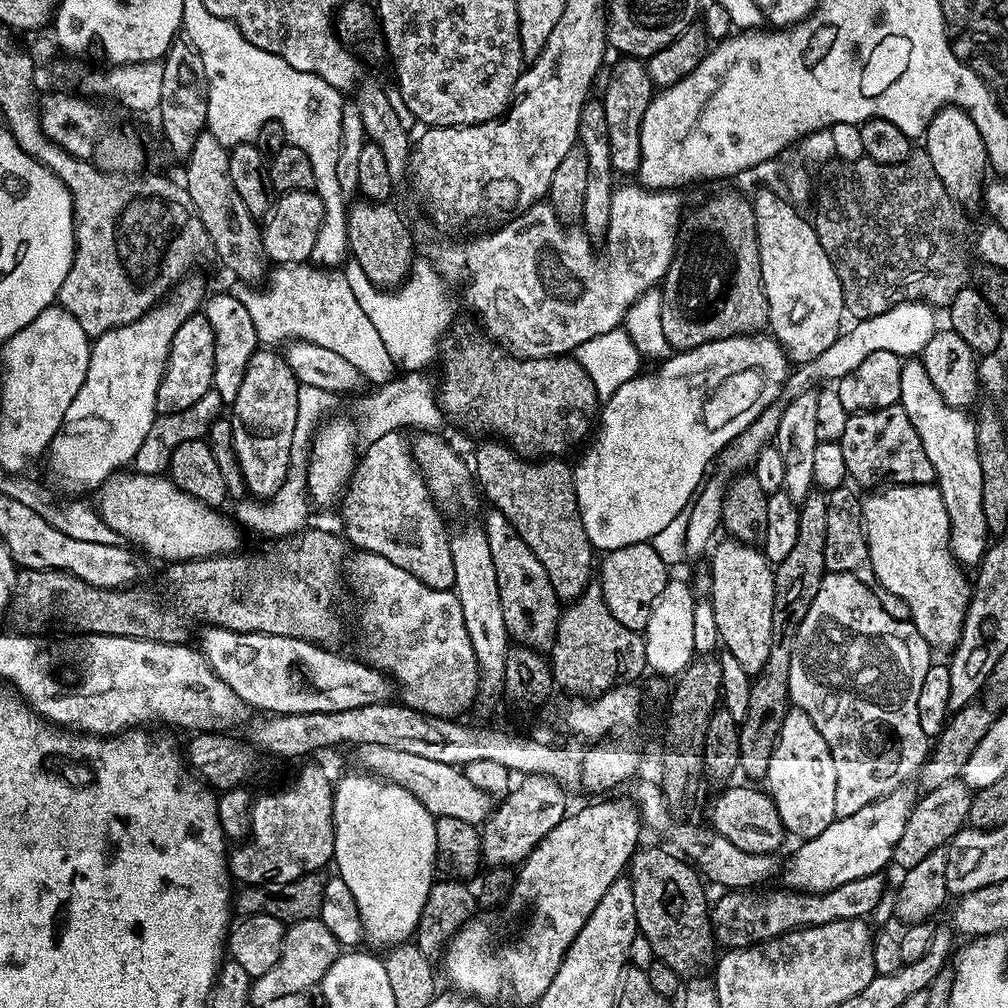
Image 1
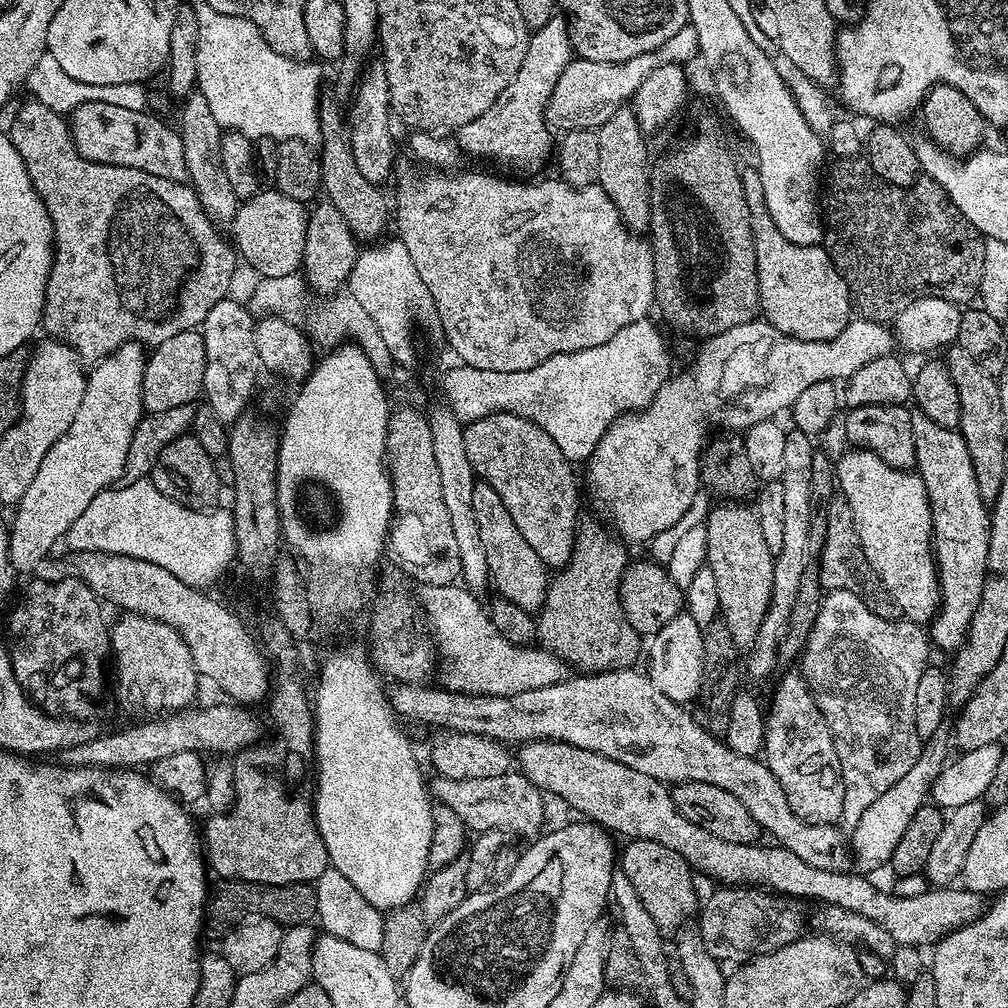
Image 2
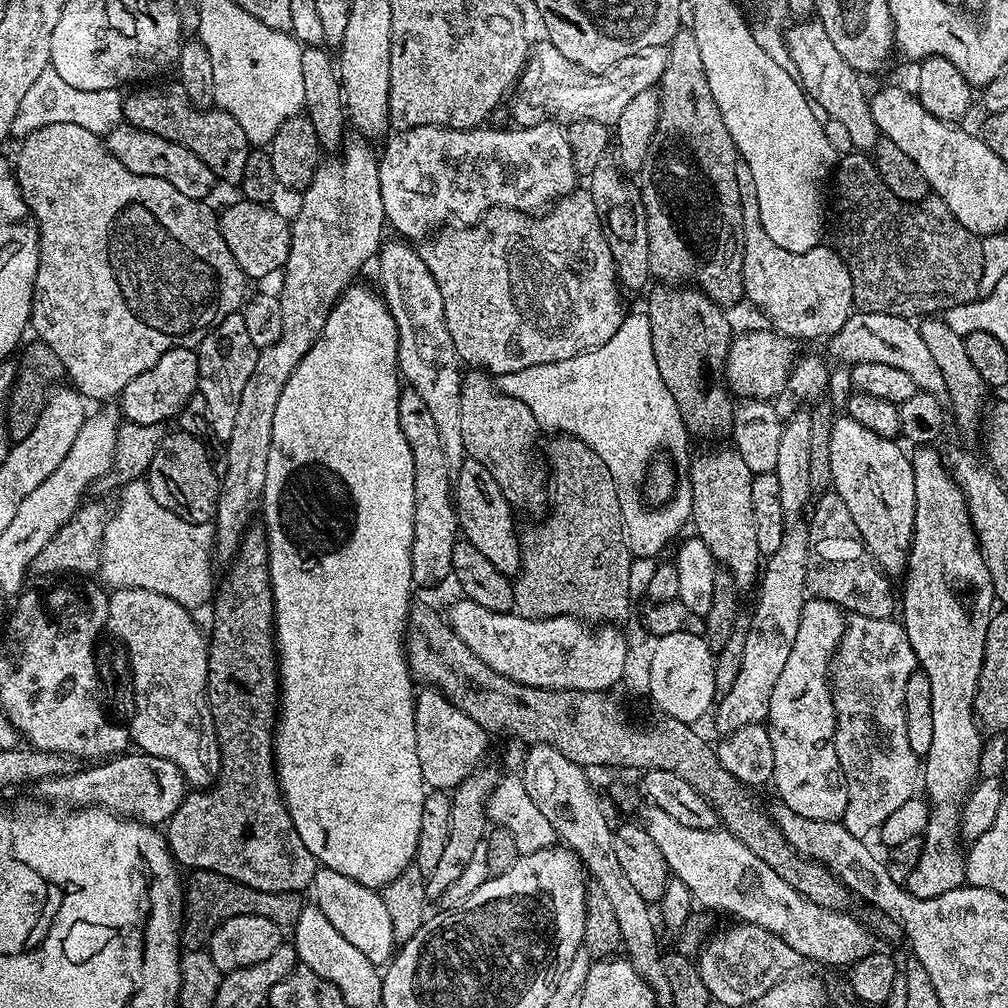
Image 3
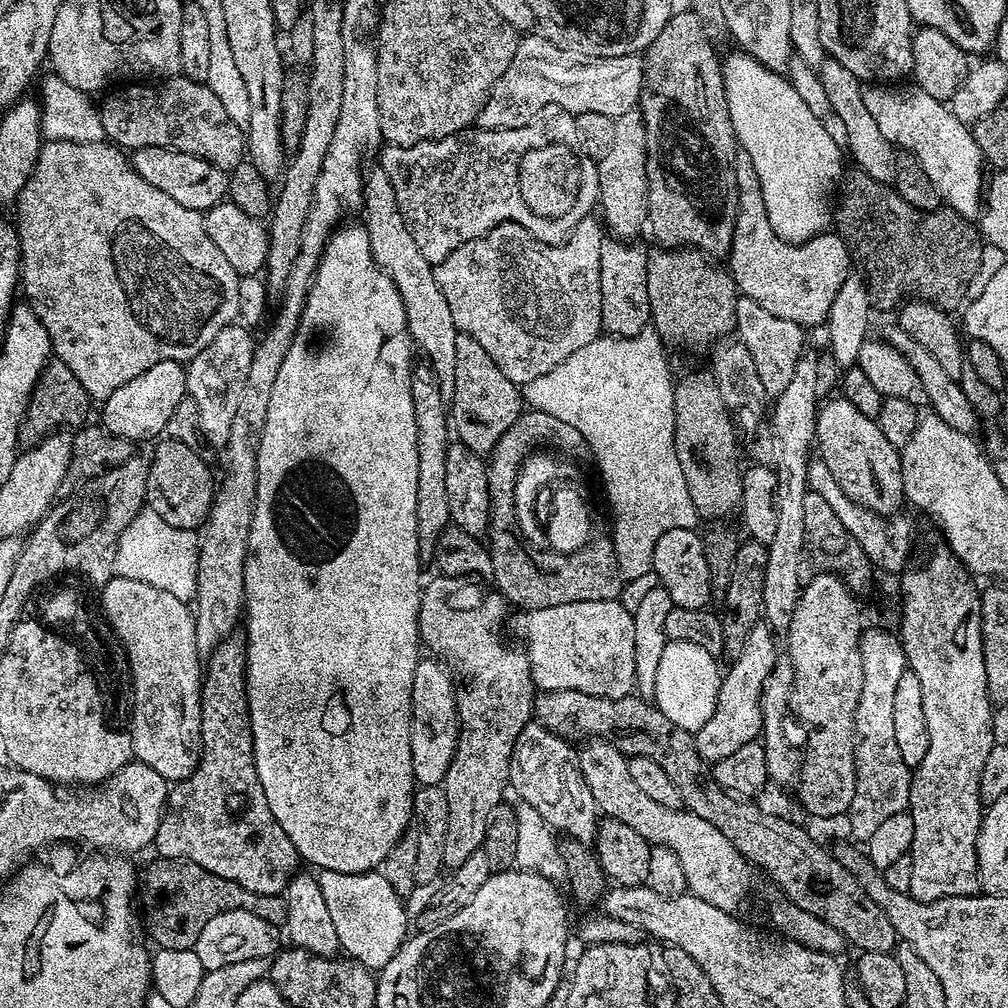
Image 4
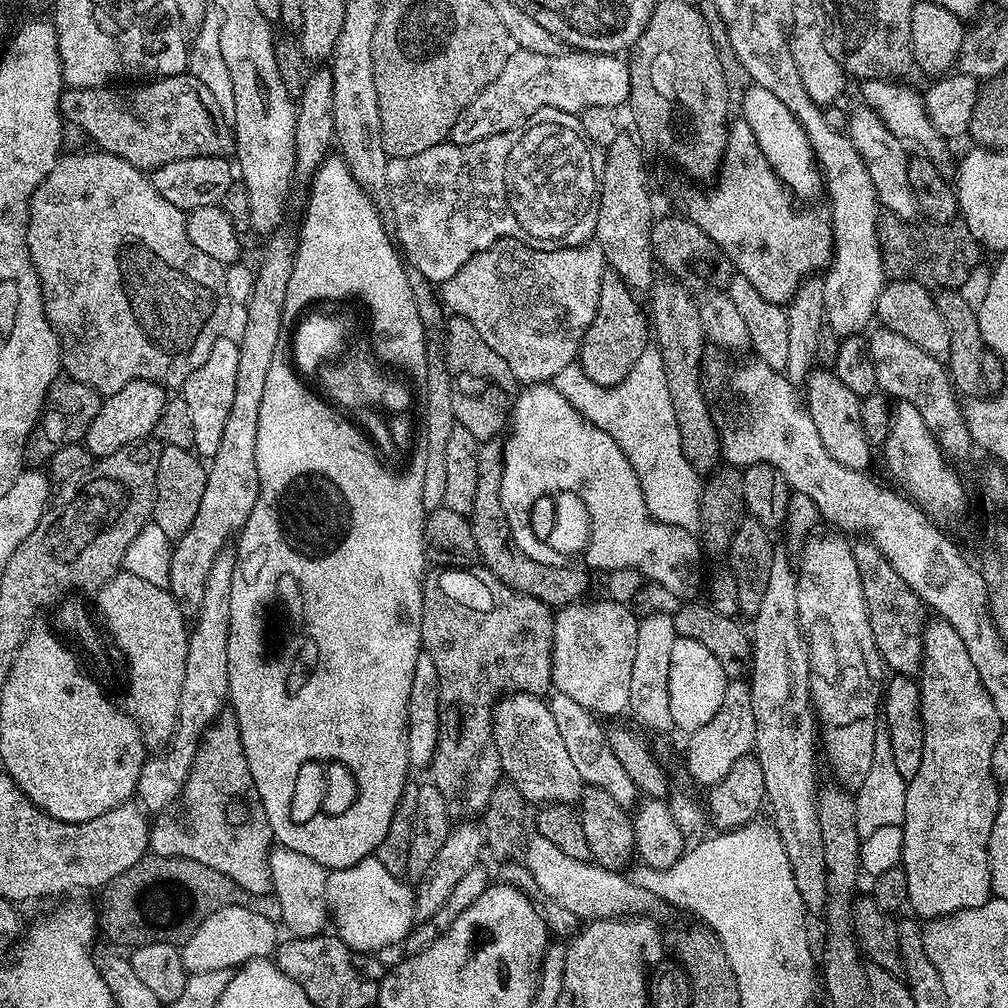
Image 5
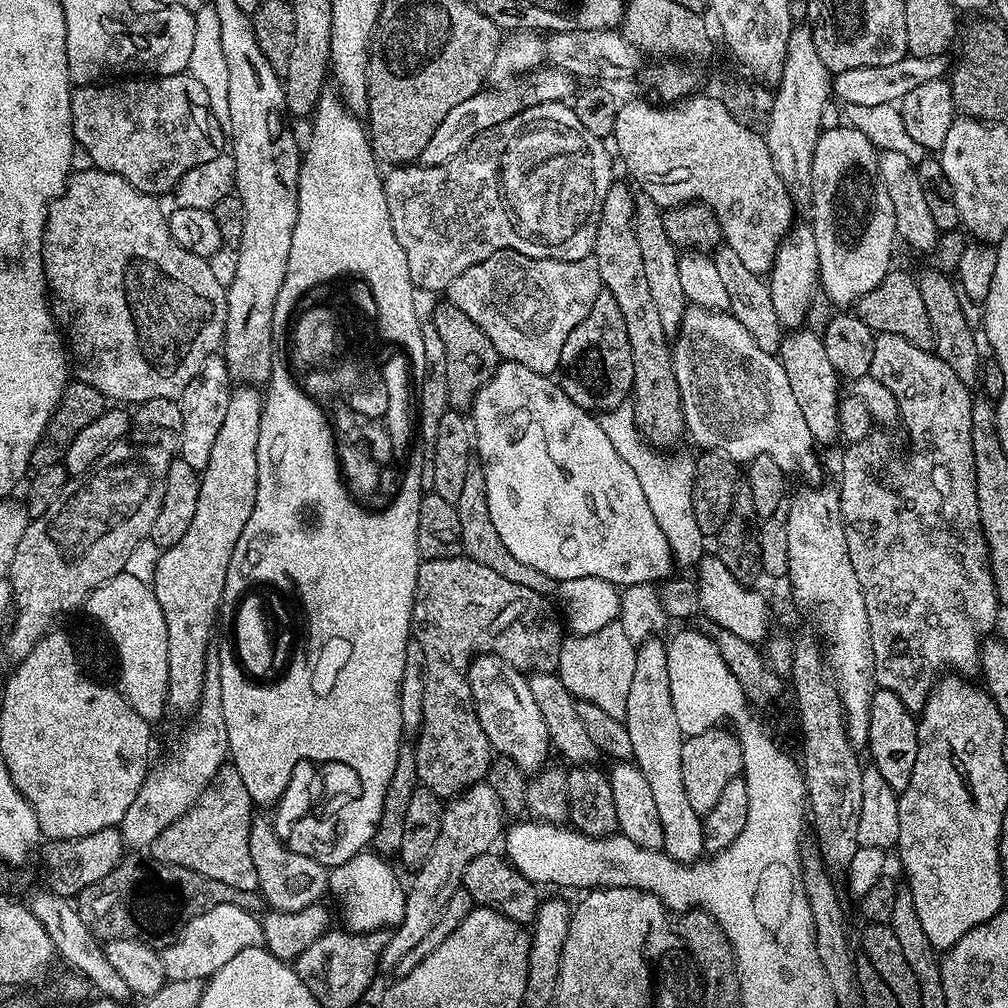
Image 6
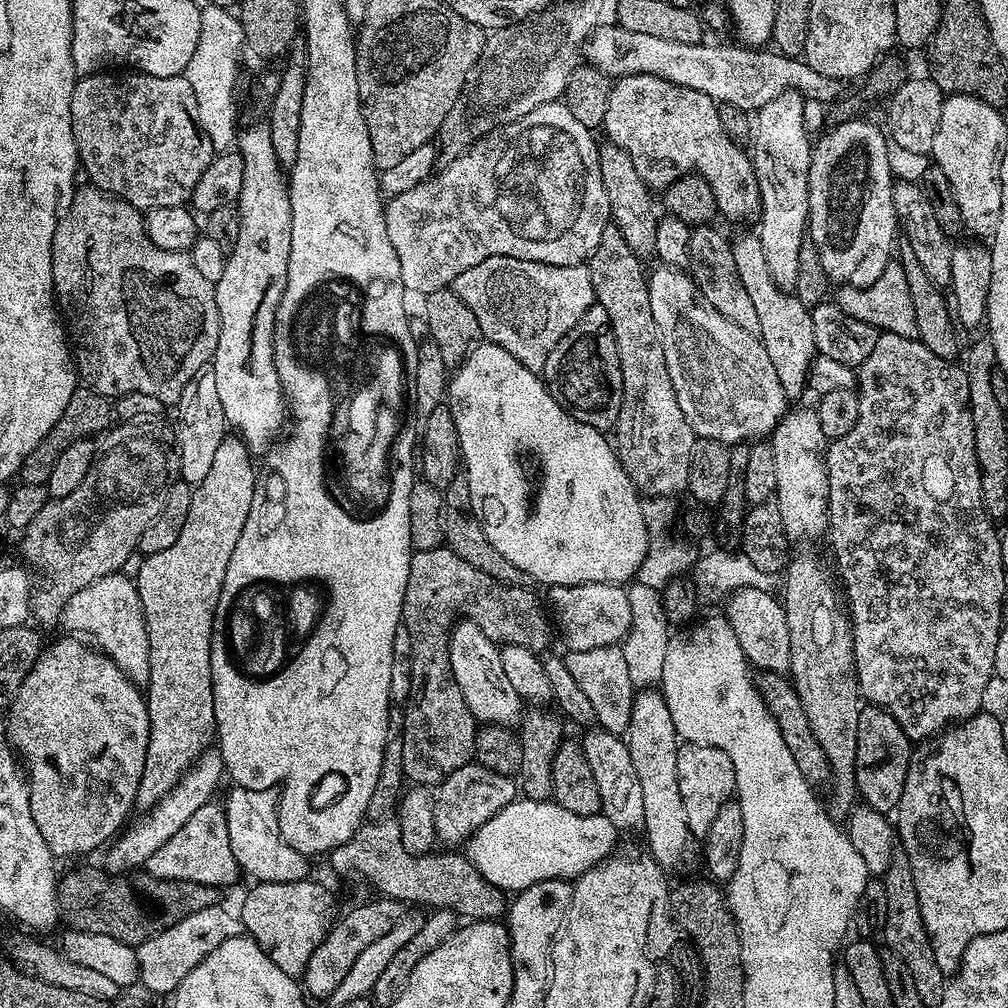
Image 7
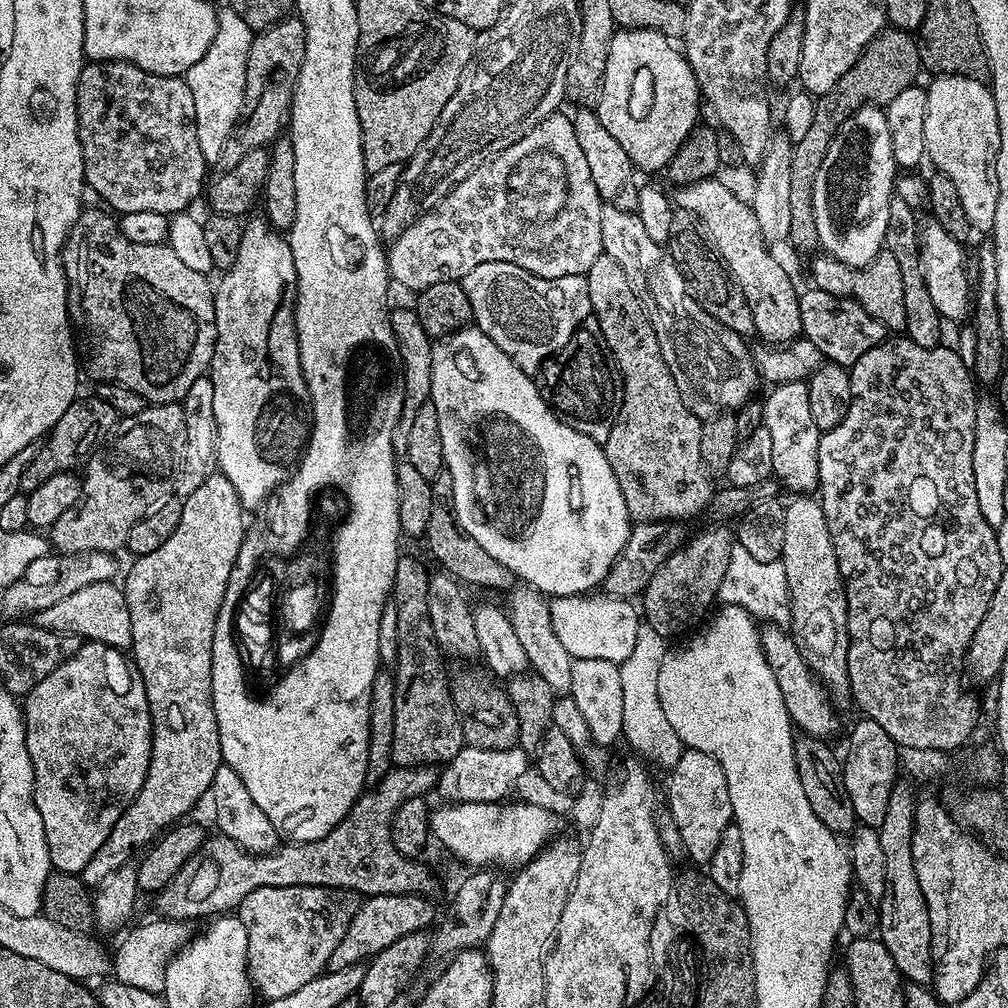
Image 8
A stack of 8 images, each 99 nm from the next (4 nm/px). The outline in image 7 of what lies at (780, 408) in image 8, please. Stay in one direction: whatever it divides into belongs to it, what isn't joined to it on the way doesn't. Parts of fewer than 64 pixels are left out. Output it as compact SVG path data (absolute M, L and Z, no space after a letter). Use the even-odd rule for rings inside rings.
M815 407L795 408L785 412L770 437L778 470L774 499L781 511L784 533L792 542L821 539L828 526L828 462L822 426Z

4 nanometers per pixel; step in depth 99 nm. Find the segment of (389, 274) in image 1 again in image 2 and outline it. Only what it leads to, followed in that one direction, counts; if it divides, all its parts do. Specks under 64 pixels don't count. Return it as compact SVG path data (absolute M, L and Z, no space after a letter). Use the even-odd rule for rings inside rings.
M321 99L320 139L318 155L320 158L320 182L327 203L336 208L349 230L360 242L372 242L385 235L384 227L390 224L390 200L384 197L384 188L366 182L358 165L354 163L354 154L350 150L350 142L346 131L346 116L340 112L340 104L336 100Z

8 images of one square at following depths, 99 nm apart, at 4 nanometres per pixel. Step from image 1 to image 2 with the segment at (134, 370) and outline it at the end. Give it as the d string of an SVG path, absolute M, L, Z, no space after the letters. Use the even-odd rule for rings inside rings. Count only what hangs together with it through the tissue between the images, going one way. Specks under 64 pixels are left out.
M133 342L114 350L105 360L95 365L93 372L86 376L82 403L74 414L70 428L46 452L42 463L26 493L17 501L14 520L9 525L8 559L15 573L30 573L46 556L57 541L65 537L74 520L80 518L92 498L100 491L111 487L120 479L125 470L126 454L129 453L133 432L144 417L144 361L146 352L141 345Z

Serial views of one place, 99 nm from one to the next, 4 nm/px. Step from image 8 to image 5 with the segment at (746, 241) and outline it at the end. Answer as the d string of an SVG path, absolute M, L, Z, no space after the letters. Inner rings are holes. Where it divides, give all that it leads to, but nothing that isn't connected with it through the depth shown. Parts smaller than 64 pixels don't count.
M813 367L807 380L802 385L802 400L808 413L814 418L814 426L818 426L818 435L822 438L822 446L830 450L830 458L838 458L842 466L850 466L857 470L867 469L872 460L873 445L869 444L862 430L860 421L861 397L854 394L842 382L838 382L835 371L831 367Z

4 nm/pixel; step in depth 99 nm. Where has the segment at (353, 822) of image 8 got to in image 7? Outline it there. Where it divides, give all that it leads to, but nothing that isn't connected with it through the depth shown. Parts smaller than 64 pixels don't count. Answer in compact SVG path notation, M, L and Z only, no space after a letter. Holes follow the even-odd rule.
M389 814L383 818L372 818L360 825L360 829L351 836L342 846L338 846L330 854L332 868L340 876L349 876L352 880L365 880L372 888L377 888L381 897L389 900L398 900L405 905L425 904L425 909L448 908L455 912L457 917L473 920L499 921L506 912L506 896L500 889L495 888L477 868L469 862L467 855L455 856L455 851L444 850L441 856L429 854L415 856L402 846L402 830L398 830L395 815Z

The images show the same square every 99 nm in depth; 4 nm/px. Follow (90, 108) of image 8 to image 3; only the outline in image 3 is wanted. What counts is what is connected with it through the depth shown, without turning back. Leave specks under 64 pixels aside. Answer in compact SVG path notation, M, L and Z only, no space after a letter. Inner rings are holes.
M152 82L147 86L137 87L132 90L137 90L137 92L130 94L128 92L123 97L123 119L127 123L133 124L136 128L146 130L150 134L158 134L158 138L166 138L179 144L187 144L190 151L198 154L198 158L202 158L202 162L206 162L206 166L210 166L210 170L216 176L217 181L224 183L225 180L228 184L239 185L243 178L243 171L246 170L246 160L250 151L246 130L242 130L242 126L238 126L238 122L234 122L234 118L230 118L230 114L220 111L215 106L207 110L198 110L196 105L188 101L186 90L180 83L156 83L160 82Z

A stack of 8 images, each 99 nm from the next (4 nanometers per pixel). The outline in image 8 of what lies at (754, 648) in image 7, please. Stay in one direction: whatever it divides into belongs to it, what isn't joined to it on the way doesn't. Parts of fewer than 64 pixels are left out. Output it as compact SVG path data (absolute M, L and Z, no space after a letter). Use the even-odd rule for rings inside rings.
M768 624L761 629L760 641L767 665L777 679L778 690L782 693L782 700L786 703L786 710L791 716L793 725L805 735L831 737L830 734L836 728L837 711L831 697L806 666L805 659L794 646L791 635L779 626Z

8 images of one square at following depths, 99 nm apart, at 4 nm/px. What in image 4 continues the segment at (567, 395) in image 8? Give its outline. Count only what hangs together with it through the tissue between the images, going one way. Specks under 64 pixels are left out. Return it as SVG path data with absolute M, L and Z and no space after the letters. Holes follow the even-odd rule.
M608 242L600 245L603 331L614 336L637 336L652 319L650 293L646 290L649 249L640 242Z

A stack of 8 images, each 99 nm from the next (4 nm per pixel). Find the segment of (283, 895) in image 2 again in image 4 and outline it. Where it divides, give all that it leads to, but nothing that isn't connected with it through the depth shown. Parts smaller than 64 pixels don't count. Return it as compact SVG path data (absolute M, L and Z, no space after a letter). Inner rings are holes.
M163 858L153 859L153 864L148 869L143 869L142 883L139 885L138 892L144 896L144 916L142 912L142 920L148 923L148 932L152 935L152 940L156 946L160 948L169 948L170 950L186 950L187 948L195 949L198 942L198 934L202 934L202 930L206 927L206 922L210 922L210 918L216 917L217 914L226 914L226 910L246 910L246 914L258 914L258 918L263 918L264 921L270 922L277 926L287 925L288 922L288 901L283 895L275 896L274 894L258 894L254 890L246 890L246 886L238 886L238 882L230 882L230 878L221 878L220 875L206 870L203 866L198 866L198 862L190 862L189 860L165 860Z

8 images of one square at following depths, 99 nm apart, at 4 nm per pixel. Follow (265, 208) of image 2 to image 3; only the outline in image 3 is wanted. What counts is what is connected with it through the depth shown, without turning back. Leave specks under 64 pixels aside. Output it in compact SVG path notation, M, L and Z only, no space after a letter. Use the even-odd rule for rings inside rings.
M245 198L238 199L237 204L232 204L218 219L222 238L226 238L226 246L230 246L230 254L234 254L234 262L238 262L245 277L260 280L271 272L279 273L287 262L290 254L291 230L289 221L283 220L274 207L268 204L255 204Z

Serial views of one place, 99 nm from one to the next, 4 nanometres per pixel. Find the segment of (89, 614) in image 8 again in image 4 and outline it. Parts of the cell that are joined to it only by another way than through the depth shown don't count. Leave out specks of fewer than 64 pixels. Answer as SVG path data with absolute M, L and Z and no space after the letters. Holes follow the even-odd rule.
M113 576L102 587L101 611L123 644L132 671L132 754L139 763L158 770L169 782L185 780L194 774L200 761L200 686L202 657L196 645L196 618L187 603L146 582Z

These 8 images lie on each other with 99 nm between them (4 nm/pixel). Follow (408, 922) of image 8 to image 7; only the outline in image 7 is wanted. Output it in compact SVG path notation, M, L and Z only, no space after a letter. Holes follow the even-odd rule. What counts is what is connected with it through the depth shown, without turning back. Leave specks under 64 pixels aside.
M375 898L352 908L348 913L341 915L333 924L332 929L326 934L324 941L310 954L310 962L306 966L302 977L302 988L309 997L317 996L318 999L327 1001L342 986L350 966L354 966L358 954L370 946L370 942L378 942L382 934L394 930L398 922L406 915L406 908L401 901L389 900L387 898ZM312 995L312 996L311 996Z

